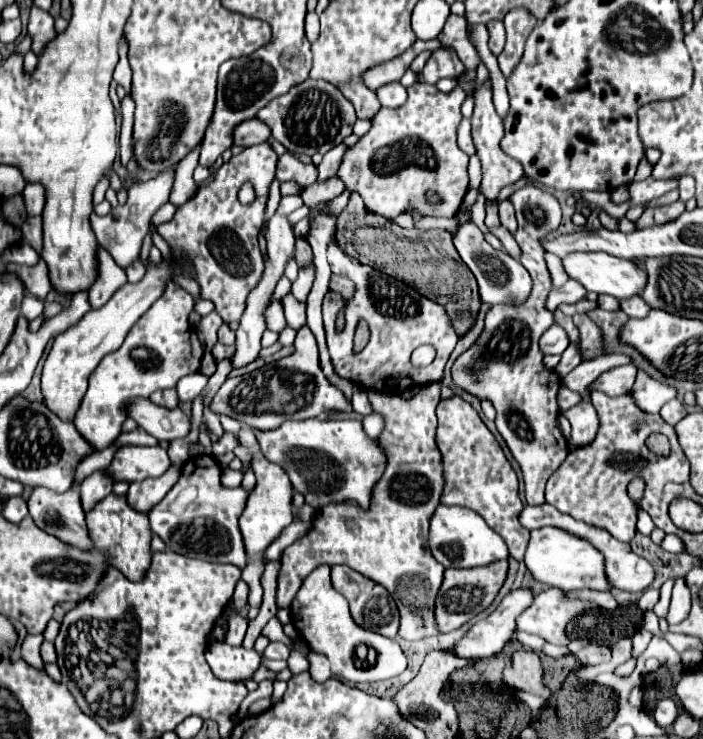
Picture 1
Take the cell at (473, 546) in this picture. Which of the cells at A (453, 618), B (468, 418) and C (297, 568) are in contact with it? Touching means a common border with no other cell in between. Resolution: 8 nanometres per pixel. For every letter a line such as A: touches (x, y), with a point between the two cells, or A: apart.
A: touches (476, 566)
B: touches (483, 520)
C: touches (428, 540)

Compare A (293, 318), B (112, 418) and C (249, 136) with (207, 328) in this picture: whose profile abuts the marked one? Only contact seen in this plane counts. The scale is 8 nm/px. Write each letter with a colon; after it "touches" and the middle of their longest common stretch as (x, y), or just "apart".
A: apart
B: touches (199, 339)
C: apart

